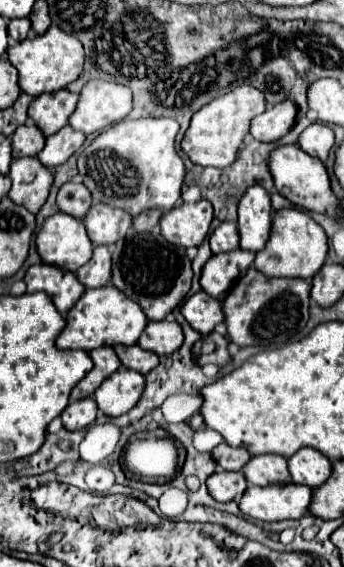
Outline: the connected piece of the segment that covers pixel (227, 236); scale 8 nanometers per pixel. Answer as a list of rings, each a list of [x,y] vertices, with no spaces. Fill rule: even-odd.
[[[221,222],[213,230],[213,234],[209,238],[209,244],[211,244],[213,254],[235,250],[239,246],[239,232],[235,228],[235,222]]]

